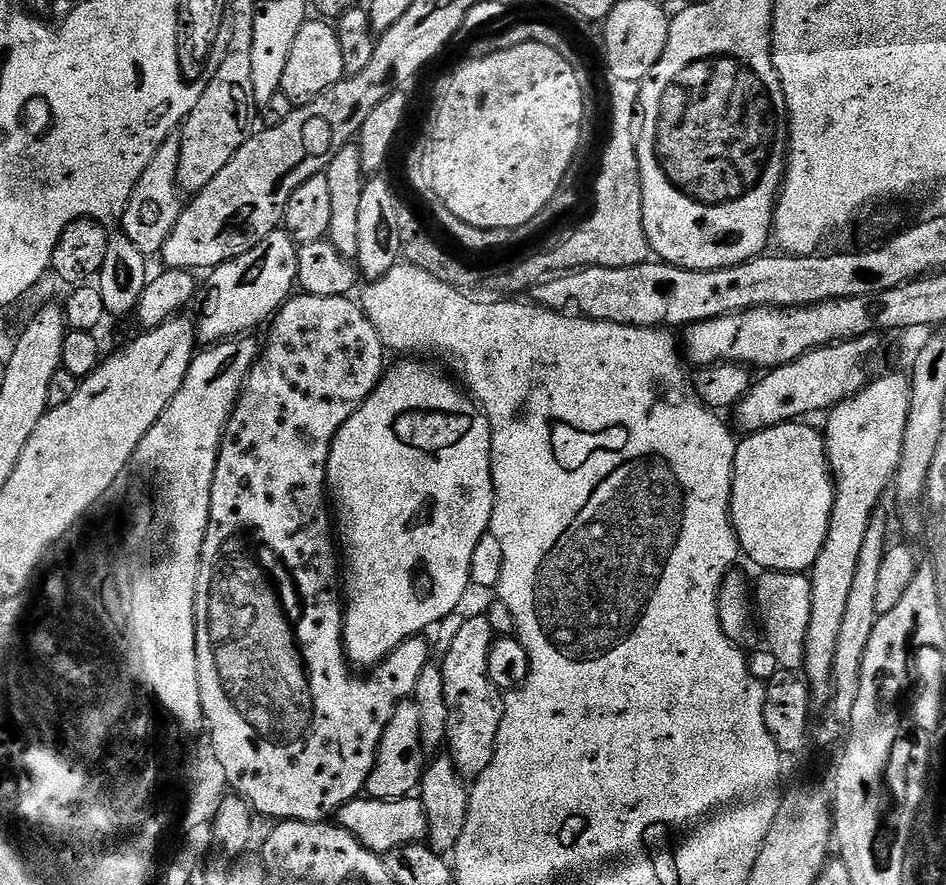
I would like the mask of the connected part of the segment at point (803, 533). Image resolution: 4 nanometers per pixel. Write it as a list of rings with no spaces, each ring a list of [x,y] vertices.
[[[789,422],[779,424],[773,428],[763,428],[761,432],[754,432],[743,437],[736,446],[736,457],[732,467],[732,529],[736,531],[736,538],[740,542],[740,551],[749,556],[760,570],[773,572],[803,572],[807,573],[816,564],[822,546],[828,540],[828,527],[832,517],[832,508],[836,504],[836,486],[832,478],[832,470],[828,467],[828,449],[824,446],[821,429],[811,428],[808,422]]]

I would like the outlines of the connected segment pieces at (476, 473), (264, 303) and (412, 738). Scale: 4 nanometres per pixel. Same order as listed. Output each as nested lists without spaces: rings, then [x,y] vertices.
[[[404,358],[401,364],[387,369],[380,378],[380,385],[366,398],[366,402],[340,427],[332,439],[328,459],[327,491],[334,509],[334,528],[338,533],[338,548],[342,553],[342,584],[346,589],[344,610],[344,651],[353,665],[382,664],[402,642],[424,634],[431,624],[444,620],[464,600],[470,589],[470,558],[478,542],[489,535],[496,491],[492,481],[492,427],[488,417],[480,411],[479,404],[465,391],[447,380],[436,368],[422,364],[418,358]]]
[[[277,230],[262,238],[254,250],[246,250],[246,254],[211,269],[208,285],[202,288],[204,305],[196,320],[199,339],[211,346],[255,333],[259,324],[267,325],[297,287],[297,247],[287,232]]]
[[[409,698],[396,707],[396,713],[393,714],[391,722],[388,723],[382,734],[382,742],[374,762],[374,770],[368,779],[367,795],[374,800],[407,800],[419,789],[425,767],[426,753],[422,746],[422,714],[418,714],[415,699]]]

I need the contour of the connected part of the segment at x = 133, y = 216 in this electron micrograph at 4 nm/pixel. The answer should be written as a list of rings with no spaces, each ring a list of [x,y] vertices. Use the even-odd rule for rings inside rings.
[[[179,129],[172,131],[162,144],[154,159],[147,166],[142,178],[138,180],[134,194],[127,204],[121,229],[140,248],[143,254],[159,255],[164,248],[166,238],[177,224],[182,211],[182,198],[179,184],[176,183],[178,158],[181,157],[181,134]],[[181,199],[181,200],[180,200]]]

